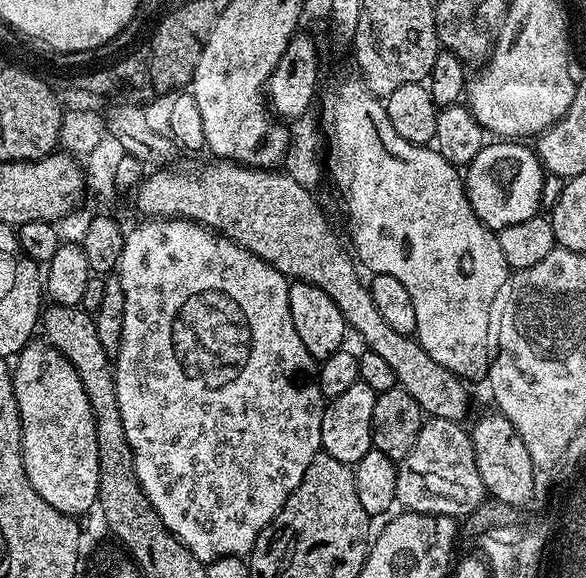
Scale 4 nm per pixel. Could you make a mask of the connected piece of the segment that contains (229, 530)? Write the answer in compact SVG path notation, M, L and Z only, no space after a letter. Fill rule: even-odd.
M148 218L140 223L144 224L138 225L133 232L129 231L125 235L124 245L122 246L122 258L120 259L118 275L122 282L122 294L126 298L126 314L122 322L122 342L120 343L118 354L114 357L118 410L122 414L122 426L126 429L126 442L130 442L130 450L134 454L136 477L146 494L146 498L150 498L150 502L154 506L158 518L162 518L164 525L187 546L190 554L194 554L194 558L205 562L211 562L223 556L239 556L244 558L251 552L258 534L273 520L278 514L278 510L282 510L286 498L290 498L290 494L298 486L298 482L302 482L302 474L306 474L306 466L310 466L310 462L315 458L317 452L321 451L322 414L326 407L326 401L324 395L320 393L320 387L316 381L318 362L309 354L306 346L302 346L302 338L298 338L298 330L294 330L294 318L290 318L290 306L288 305L289 281L278 270L274 270L274 266L270 266L262 258L255 256L253 252L248 252L242 246L238 246L233 240L227 240L219 232L213 232L212 229L205 228L202 224L196 224L192 220Z

